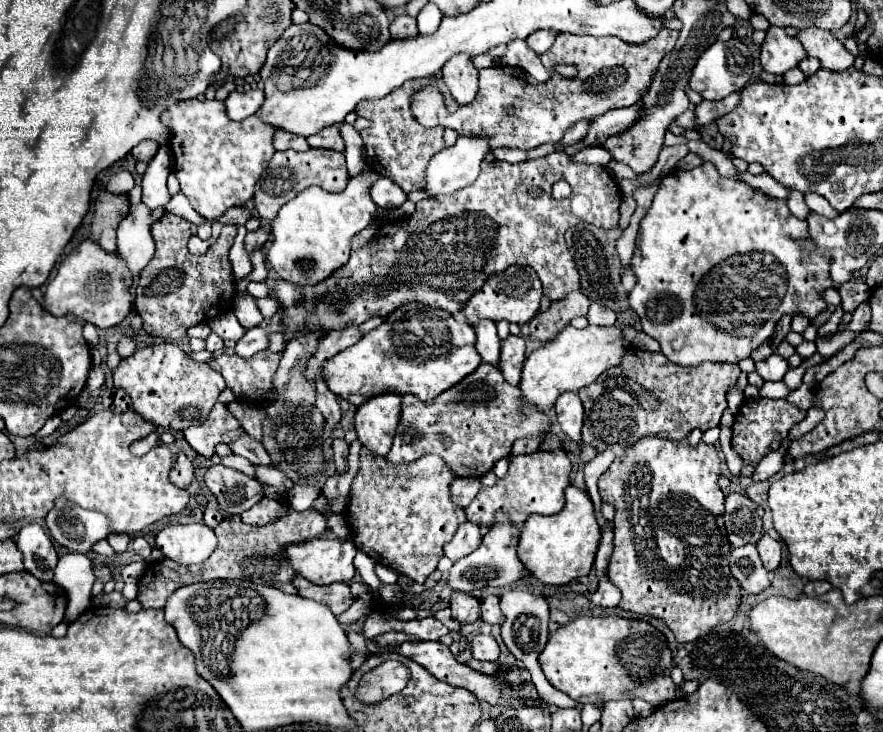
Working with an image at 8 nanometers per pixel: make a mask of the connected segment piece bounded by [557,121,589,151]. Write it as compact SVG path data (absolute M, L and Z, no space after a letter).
M579 121L579 123L571 125L571 127L567 129L565 137L557 143L557 145L559 145L559 149L561 149L561 151L565 151L565 147L569 147L569 145L573 145L573 143L581 141L581 135L585 135L585 127L589 127L589 121Z

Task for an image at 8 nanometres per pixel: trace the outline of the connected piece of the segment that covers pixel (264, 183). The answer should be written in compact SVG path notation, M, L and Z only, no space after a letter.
M285 149L285 151L277 151L269 163L269 167L263 171L261 179L257 181L255 187L255 209L259 213L261 219L271 221L273 215L277 215L279 207L285 205L289 199L293 199L293 195L297 195L297 191L301 191L303 187L309 185L317 185L325 191L333 191L339 193L347 187L347 167L345 167L345 157L343 153L337 153L333 149L309 149L305 153L301 151L293 151L293 149Z

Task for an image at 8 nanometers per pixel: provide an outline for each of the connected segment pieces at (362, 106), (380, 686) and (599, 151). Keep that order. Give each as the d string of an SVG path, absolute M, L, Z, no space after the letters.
M429 77L429 79L413 79L409 83L405 83L403 87L391 91L389 95L381 97L381 99L373 99L373 101L361 101L357 105L357 115L363 115L365 119L369 119L369 127L361 131L363 143L365 143L365 151L367 151L367 165L377 171L379 175L389 177L393 183L397 183L405 193L423 189L423 171L429 163L429 159L445 148L443 139L445 128L438 126L433 128L425 128L419 125L419 121L411 115L411 97L417 89L423 89L427 85L433 85L441 91L447 111L455 111L459 105L453 103L453 97L449 95L445 83L441 81L441 77Z
M385 661L361 679L357 687L357 699L361 699L363 703L379 703L389 695L399 693L407 685L407 681L409 669L403 663Z
M585 147L585 149L569 155L569 159L579 161L579 163L599 163L605 167L611 161L611 155L603 147Z

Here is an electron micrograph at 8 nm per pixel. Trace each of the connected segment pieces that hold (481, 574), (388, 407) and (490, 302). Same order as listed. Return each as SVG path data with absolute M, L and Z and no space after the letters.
M497 523L497 527L489 529L489 533L483 537L481 545L469 553L467 557L459 559L453 563L449 569L447 585L451 591L461 591L469 593L473 589L483 589L483 587L505 587L515 583L523 575L523 563L517 559L517 533L519 529L513 527L511 523Z
M381 395L365 401L355 413L355 429L361 445L369 447L373 455L385 457L393 443L399 413L401 413L399 395Z
M511 265L503 273L489 277L485 281L485 287L481 287L481 291L473 295L469 303L463 307L463 313L469 323L477 323L481 319L493 319L493 321L507 319L509 323L523 325L537 315L541 297L543 297L543 291L541 291L541 281L537 273L525 265Z

